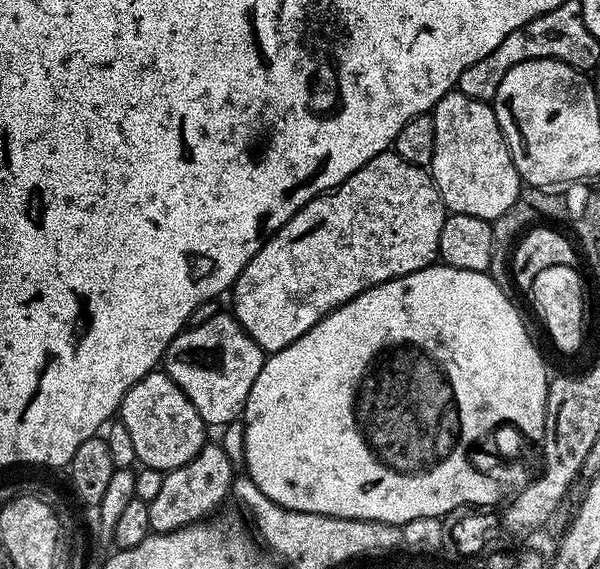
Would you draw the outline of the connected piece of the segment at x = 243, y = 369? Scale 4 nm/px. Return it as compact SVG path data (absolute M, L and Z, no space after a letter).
M217 314L206 318L206 322L185 327L172 339L162 361L163 371L190 398L208 426L241 419L250 386L254 386L254 378L258 378L266 359L266 353L246 334L235 315L227 315Z

